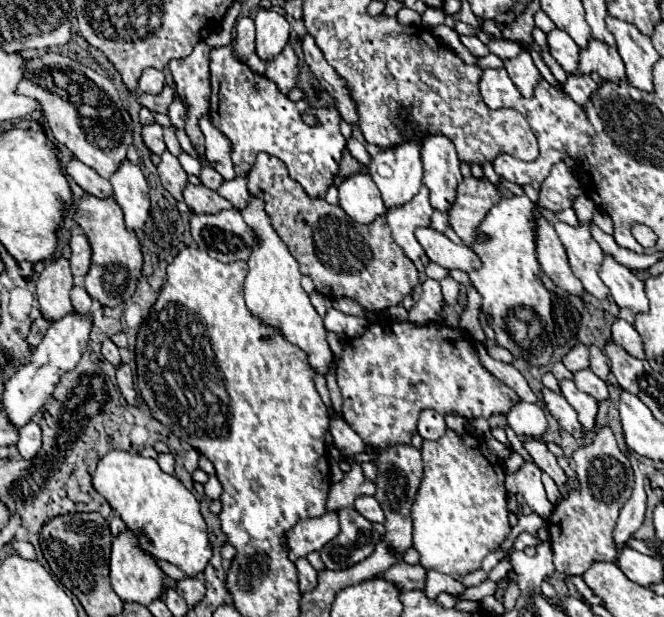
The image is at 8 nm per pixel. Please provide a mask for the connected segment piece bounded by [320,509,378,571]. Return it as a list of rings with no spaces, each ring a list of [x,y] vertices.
[[[342,509],[340,535],[336,535],[322,551],[320,557],[326,569],[348,569],[366,559],[376,547],[378,535],[372,531],[372,523],[366,521],[356,509]]]

